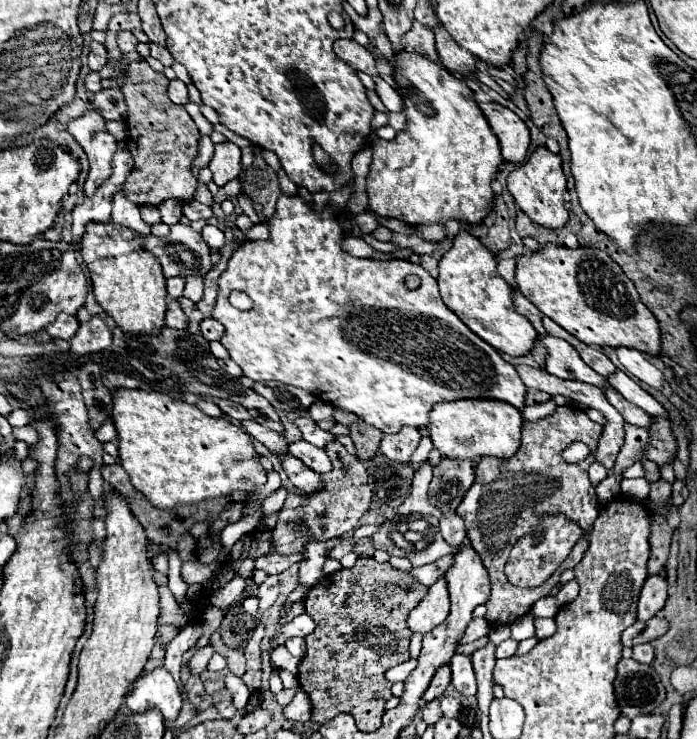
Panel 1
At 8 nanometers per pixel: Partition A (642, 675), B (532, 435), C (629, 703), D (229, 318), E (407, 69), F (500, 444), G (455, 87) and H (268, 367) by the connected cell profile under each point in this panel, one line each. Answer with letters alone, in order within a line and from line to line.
A C
B
D H
E G
F

